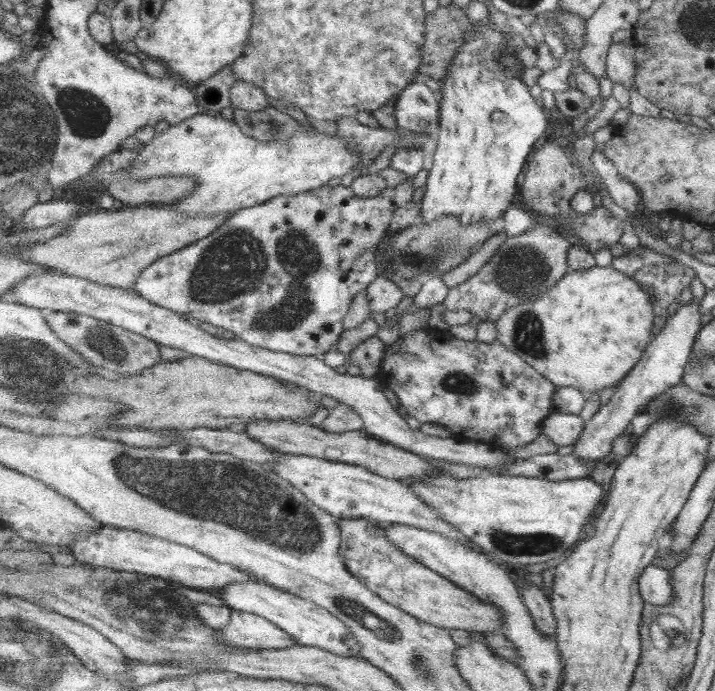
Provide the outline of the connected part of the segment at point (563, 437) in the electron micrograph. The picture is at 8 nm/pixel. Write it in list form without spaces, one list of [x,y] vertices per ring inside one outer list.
[[[553,412],[543,422],[543,434],[549,436],[558,447],[573,446],[580,440],[584,421],[577,414]]]

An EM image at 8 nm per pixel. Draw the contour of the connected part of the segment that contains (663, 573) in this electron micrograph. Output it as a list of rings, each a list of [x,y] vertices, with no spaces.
[[[654,564],[644,567],[639,586],[645,603],[667,605],[675,597],[671,587],[671,571]]]

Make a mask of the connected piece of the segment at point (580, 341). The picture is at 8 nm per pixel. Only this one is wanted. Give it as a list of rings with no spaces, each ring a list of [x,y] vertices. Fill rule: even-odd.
[[[596,266],[592,269],[573,271],[544,298],[515,306],[500,320],[496,320],[500,331],[498,342],[527,359],[532,366],[536,367],[536,370],[546,375],[559,387],[573,386],[585,395],[597,393],[604,388],[614,388],[638,364],[648,342],[652,340],[650,336],[654,336],[655,314],[650,297],[635,279],[628,278],[626,274],[622,274],[613,267]],[[554,354],[558,354],[558,360],[546,360]]]

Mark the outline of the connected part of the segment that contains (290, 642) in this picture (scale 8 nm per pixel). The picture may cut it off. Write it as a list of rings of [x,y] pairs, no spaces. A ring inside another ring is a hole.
[[[235,611],[232,622],[223,630],[225,642],[254,650],[287,649],[299,644],[283,627],[259,614]]]

